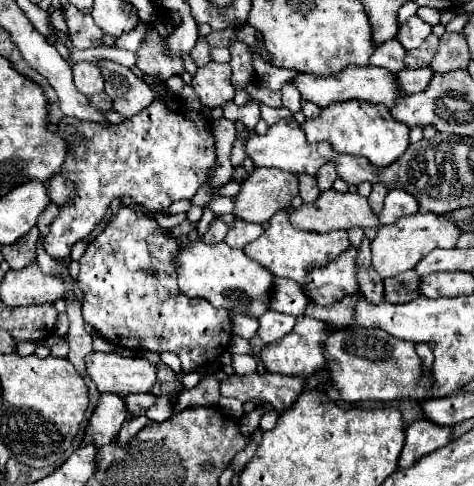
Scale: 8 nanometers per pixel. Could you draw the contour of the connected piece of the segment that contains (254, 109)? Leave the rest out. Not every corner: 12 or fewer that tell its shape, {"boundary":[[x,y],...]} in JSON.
{"boundary":[[230,101],[222,108],[225,118],[241,121],[254,129],[260,121],[258,103],[237,106]]}

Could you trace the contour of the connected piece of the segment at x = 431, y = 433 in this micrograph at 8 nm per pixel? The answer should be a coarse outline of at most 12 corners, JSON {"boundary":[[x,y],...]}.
{"boundary":[[414,421],[406,429],[398,467],[448,445],[452,429]]}

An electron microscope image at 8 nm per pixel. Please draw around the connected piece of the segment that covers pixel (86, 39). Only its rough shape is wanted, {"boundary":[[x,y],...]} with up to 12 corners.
{"boundary":[[62,5],[76,49],[100,47],[102,31],[90,13]]}

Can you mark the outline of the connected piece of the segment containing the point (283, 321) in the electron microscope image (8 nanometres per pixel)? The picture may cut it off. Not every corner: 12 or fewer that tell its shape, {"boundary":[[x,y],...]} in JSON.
{"boundary":[[268,311],[260,317],[258,337],[278,341],[296,317]]}

